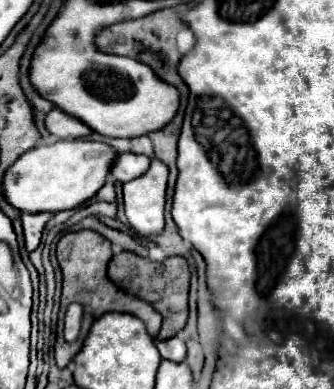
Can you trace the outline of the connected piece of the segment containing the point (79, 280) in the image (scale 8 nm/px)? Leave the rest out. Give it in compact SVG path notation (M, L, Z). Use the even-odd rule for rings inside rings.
M82 229L82 231L76 231L76 233L66 233L56 245L56 257L58 257L58 263L60 263L60 269L62 269L62 301L60 301L60 321L58 321L58 337L56 337L56 343L54 343L54 357L56 357L56 363L58 363L60 369L70 365L72 357L80 351L90 325L100 315L104 315L108 311L122 311L122 313L136 315L138 319L144 321L148 335L156 339L156 335L160 331L162 315L144 299L118 289L116 283L112 283L106 275L106 267L108 267L108 261L112 257L112 249L110 249L108 239L104 239L100 233L88 231L88 229ZM70 303L80 303L84 307L82 331L80 331L80 337L74 343L66 343L64 337L62 337L62 319L64 319L66 307Z

